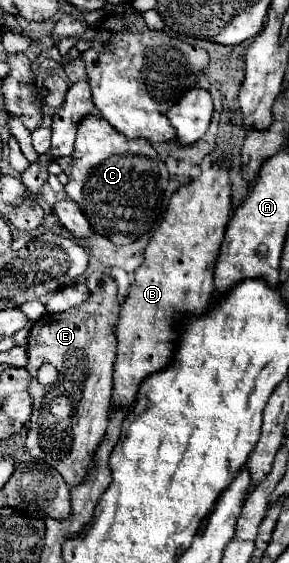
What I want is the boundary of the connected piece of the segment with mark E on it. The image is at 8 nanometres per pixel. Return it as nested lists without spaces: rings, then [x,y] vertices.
[[[107,273],[89,275],[87,287],[91,291],[89,301],[63,313],[43,315],[39,321],[33,323],[27,343],[29,353],[27,371],[31,373],[31,377],[37,375],[39,367],[45,363],[53,365],[59,373],[53,385],[39,385],[37,379],[33,379],[29,385],[29,393],[33,397],[33,415],[31,415],[31,429],[27,433],[27,449],[35,459],[47,461],[47,465],[57,469],[69,489],[71,485],[79,485],[85,479],[85,473],[93,469],[93,453],[97,453],[97,443],[101,443],[101,437],[105,437],[111,411],[113,359],[117,351],[117,339],[113,331],[117,323],[117,313],[121,309],[117,299],[117,283]]]

